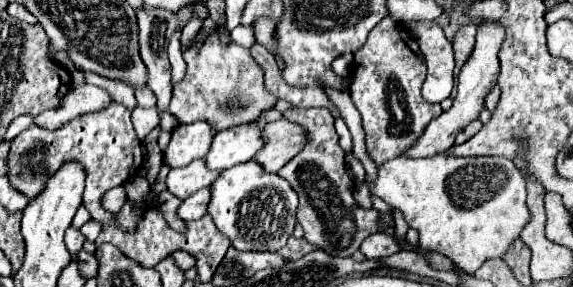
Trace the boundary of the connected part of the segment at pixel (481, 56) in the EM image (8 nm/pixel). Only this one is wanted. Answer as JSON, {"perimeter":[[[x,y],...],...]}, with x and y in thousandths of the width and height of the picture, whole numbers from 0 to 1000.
{"perimeter":[[[843,84],[832,98],[832,153],[829,174],[822,188],[822,202],[815,209],[815,223],[808,230],[805,258],[801,258],[801,307],[798,307],[798,334],[791,369],[773,390],[766,411],[756,411],[749,425],[749,439],[742,446],[742,460],[703,530],[703,544],[710,551],[745,551],[745,544],[759,544],[770,537],[777,523],[784,523],[794,495],[794,474],[818,432],[825,425],[836,390],[846,376],[843,348],[850,334],[850,321],[867,293],[867,265],[871,265],[871,160],[878,146],[878,105],[871,105],[871,91],[864,84]]]}

